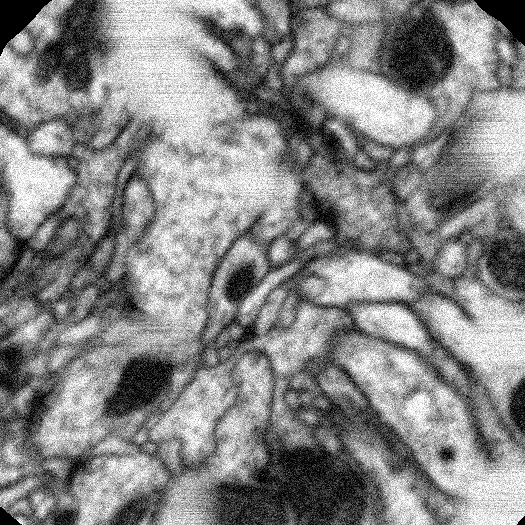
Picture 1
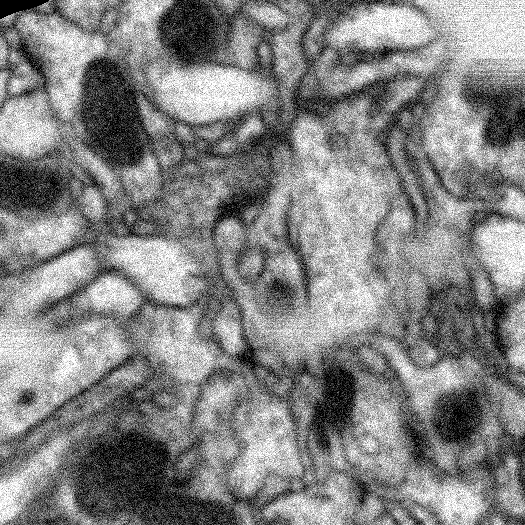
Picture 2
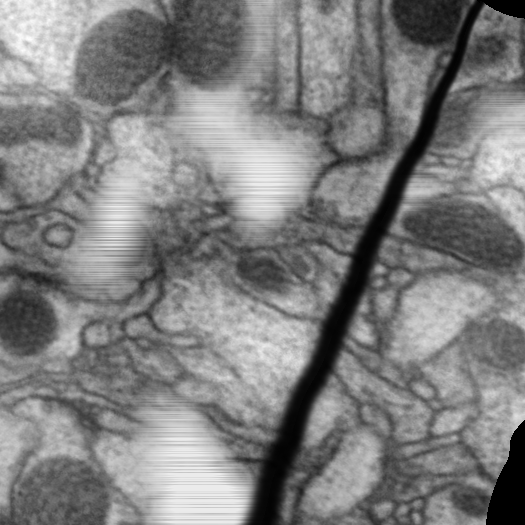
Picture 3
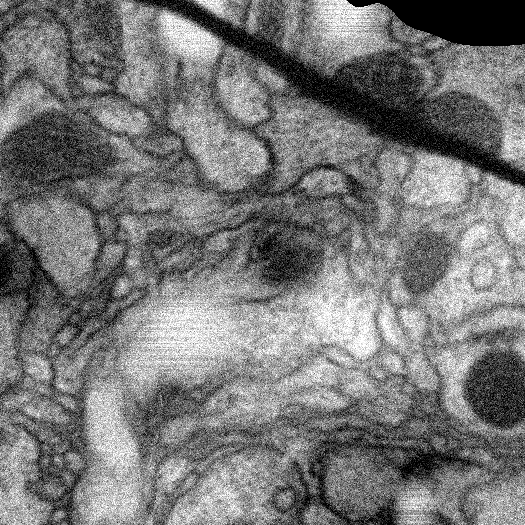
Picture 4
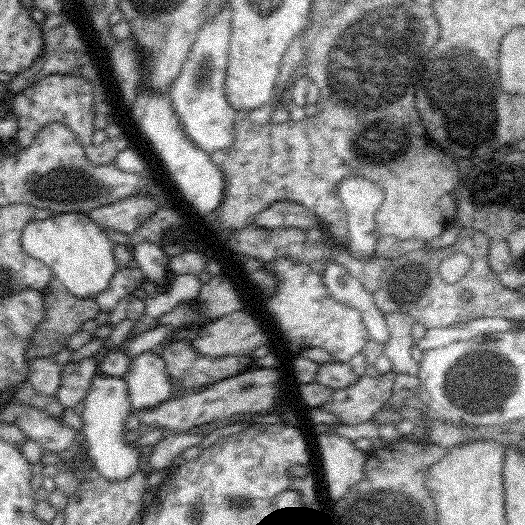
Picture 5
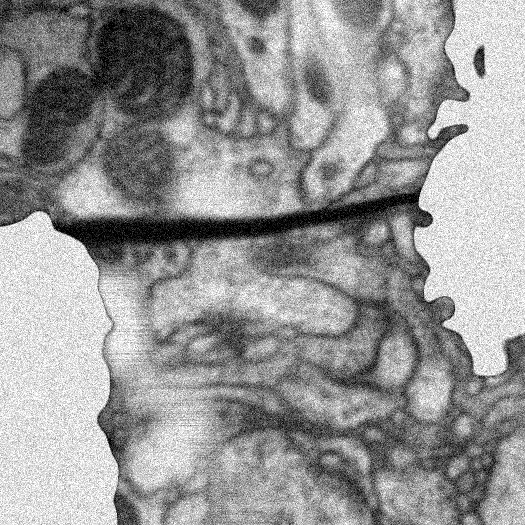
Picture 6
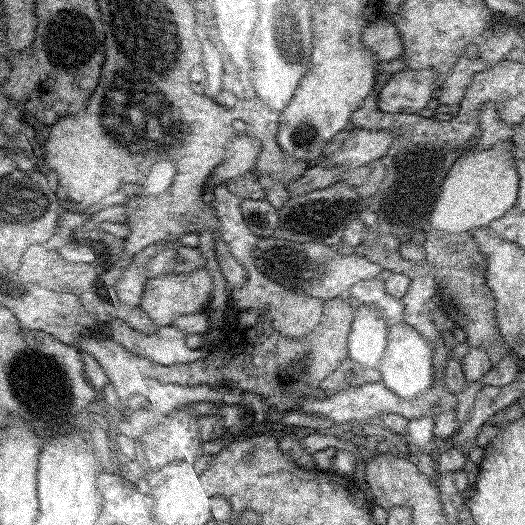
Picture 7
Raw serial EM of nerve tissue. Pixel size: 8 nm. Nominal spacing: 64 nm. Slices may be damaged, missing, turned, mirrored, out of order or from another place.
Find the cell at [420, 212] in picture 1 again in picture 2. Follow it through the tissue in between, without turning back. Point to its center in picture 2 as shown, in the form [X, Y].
[88, 84]

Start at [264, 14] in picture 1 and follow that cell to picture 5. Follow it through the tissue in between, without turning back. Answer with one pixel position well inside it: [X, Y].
[115, 365]

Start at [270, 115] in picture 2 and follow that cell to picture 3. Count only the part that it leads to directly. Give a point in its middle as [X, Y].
[377, 366]

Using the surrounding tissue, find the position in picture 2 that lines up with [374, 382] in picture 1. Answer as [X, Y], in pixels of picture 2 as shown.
[105, 356]

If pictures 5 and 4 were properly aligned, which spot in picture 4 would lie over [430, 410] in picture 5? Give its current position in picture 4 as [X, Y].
[457, 422]

